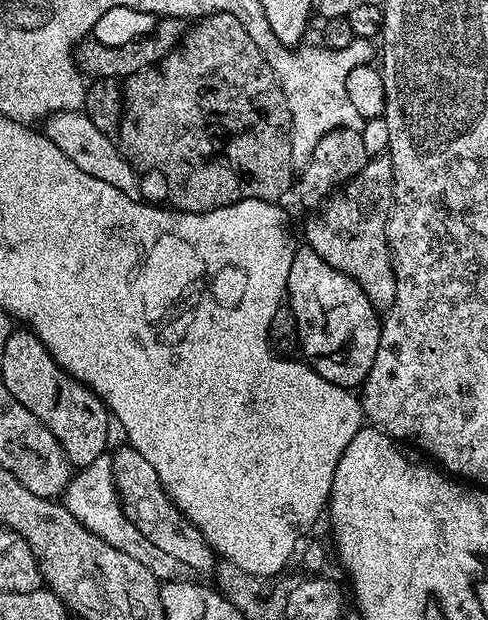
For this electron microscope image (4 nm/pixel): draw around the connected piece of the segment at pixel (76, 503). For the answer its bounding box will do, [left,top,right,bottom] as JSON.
[64,453,180,580]

